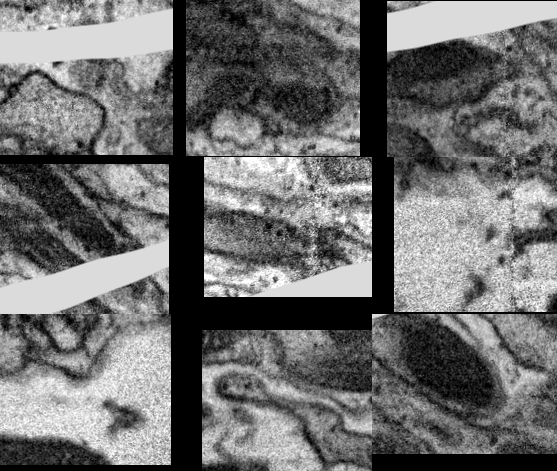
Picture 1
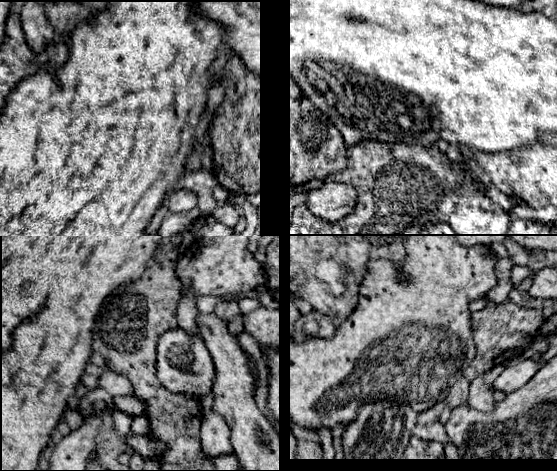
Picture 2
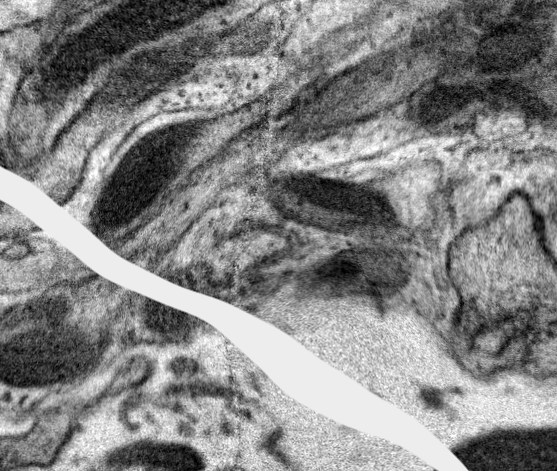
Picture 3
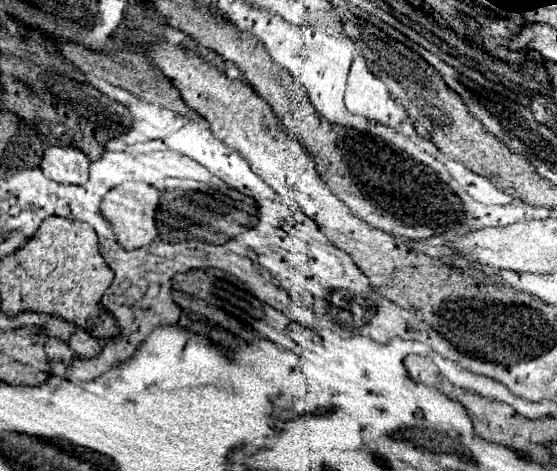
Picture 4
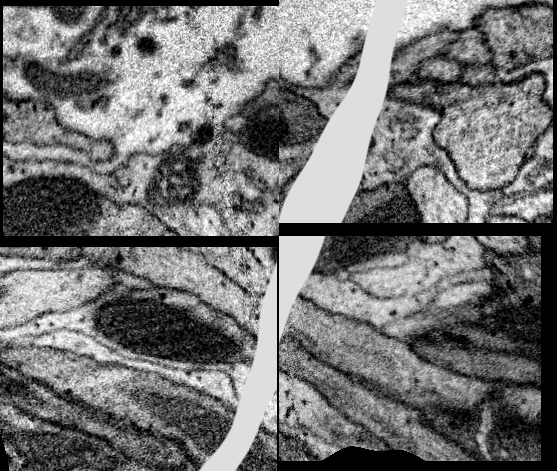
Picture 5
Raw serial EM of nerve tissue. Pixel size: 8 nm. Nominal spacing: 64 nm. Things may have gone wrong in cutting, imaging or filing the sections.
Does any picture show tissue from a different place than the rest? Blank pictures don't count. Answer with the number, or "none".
2

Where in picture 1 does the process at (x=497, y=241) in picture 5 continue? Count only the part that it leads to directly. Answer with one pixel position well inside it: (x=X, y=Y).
(x=245, y=129)

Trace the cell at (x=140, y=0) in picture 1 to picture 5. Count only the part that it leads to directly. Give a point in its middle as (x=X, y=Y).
(x=440, y=207)

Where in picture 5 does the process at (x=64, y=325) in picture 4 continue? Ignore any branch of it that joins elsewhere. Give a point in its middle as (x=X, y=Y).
(x=479, y=74)

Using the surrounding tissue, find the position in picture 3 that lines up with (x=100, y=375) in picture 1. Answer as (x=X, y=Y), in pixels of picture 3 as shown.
(x=458, y=366)

